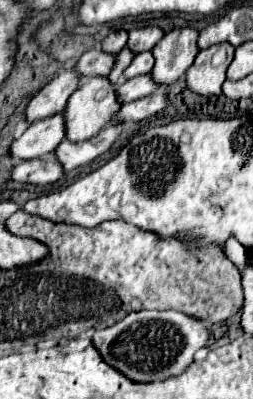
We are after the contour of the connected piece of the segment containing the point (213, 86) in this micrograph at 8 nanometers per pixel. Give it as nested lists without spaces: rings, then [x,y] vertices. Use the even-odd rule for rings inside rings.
[[[227,42],[201,50],[187,70],[189,90],[201,96],[219,96],[227,66],[233,60],[233,50],[235,48]]]

